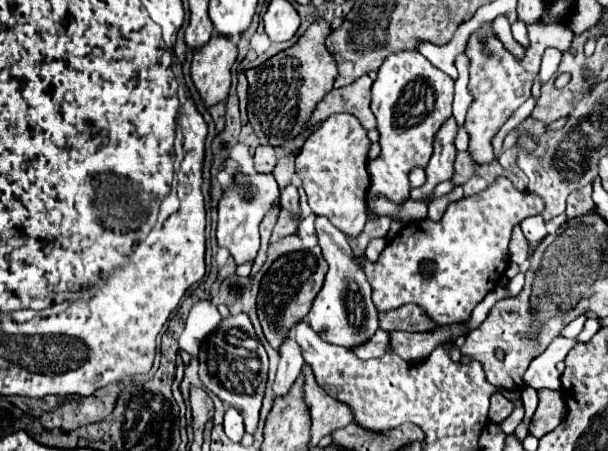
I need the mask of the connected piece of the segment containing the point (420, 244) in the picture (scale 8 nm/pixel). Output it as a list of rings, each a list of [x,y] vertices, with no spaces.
[[[498,178],[490,188],[470,196],[462,198],[458,202],[448,204],[442,220],[434,222],[430,218],[408,222],[382,250],[380,258],[376,262],[370,262],[364,256],[356,256],[358,266],[364,270],[370,286],[372,286],[372,298],[378,312],[394,310],[398,306],[404,306],[408,302],[418,304],[436,324],[450,324],[456,320],[466,320],[474,306],[500,284],[500,278],[508,266],[510,254],[508,254],[508,242],[512,228],[520,224],[520,220],[542,214],[544,202],[532,194],[532,192],[520,192],[512,186],[508,178]]]

